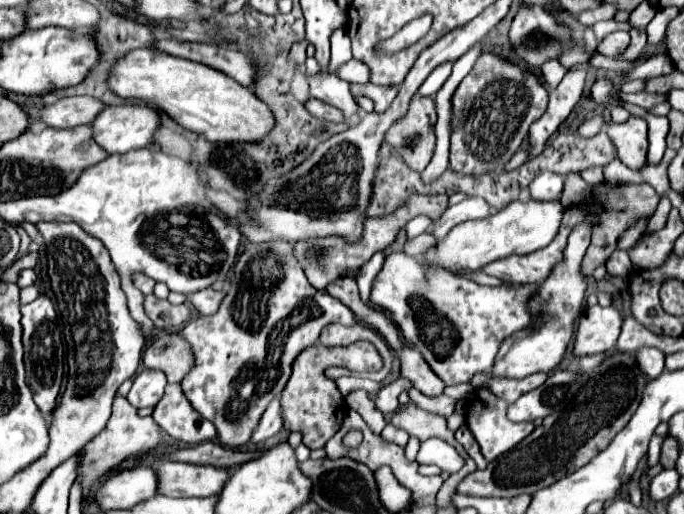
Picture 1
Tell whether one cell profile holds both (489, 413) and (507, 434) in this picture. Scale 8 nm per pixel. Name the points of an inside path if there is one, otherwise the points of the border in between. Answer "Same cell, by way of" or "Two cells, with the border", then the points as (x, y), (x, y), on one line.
Same cell, by way of (495, 431)

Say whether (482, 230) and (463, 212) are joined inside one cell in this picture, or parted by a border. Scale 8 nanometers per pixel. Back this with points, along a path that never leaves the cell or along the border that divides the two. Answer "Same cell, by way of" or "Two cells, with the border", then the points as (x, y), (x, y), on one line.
Two cells, with the border (438, 242), (441, 242), (442, 238), (445, 238), (457, 225), (474, 220), (485, 220), (487, 219), (487, 217), (490, 217), (492, 215)

